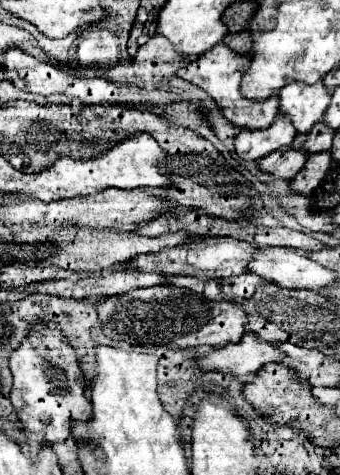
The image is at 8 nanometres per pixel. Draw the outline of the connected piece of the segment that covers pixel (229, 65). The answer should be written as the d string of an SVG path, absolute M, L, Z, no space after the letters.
M223 42L215 44L211 50L207 50L207 54L199 56L197 60L185 64L183 68L177 70L177 76L183 80L189 80L191 84L201 86L203 90L209 92L209 96L217 102L217 106L221 108L221 112L225 114L225 118L235 124L235 126L243 126L243 128L251 128L251 130L259 130L259 128L267 128L273 124L273 120L279 114L279 90L275 90L269 98L265 100L249 100L243 98L241 92L241 78L243 74L249 70L253 56L251 54L235 54L231 52L231 48Z

